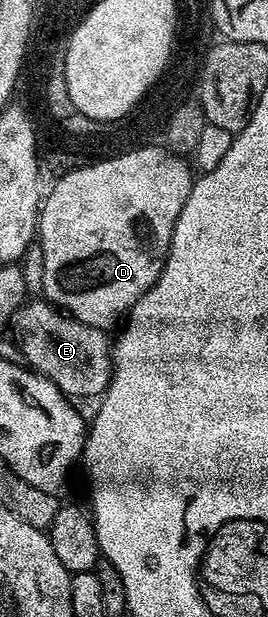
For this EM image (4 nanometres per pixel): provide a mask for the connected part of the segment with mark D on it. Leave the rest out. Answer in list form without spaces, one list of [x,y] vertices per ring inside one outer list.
[[[136,146],[130,152],[122,153],[121,156],[112,156],[109,160],[98,161],[97,164],[88,162],[83,168],[74,169],[73,172],[59,177],[55,183],[56,185],[49,192],[47,189],[46,195],[43,197],[38,225],[38,241],[41,244],[45,263],[43,299],[50,304],[55,304],[57,308],[68,313],[69,316],[73,316],[75,320],[86,326],[94,326],[105,330],[111,330],[112,327],[115,329],[132,311],[132,307],[152,289],[154,282],[158,282],[158,278],[162,274],[164,263],[168,257],[168,247],[172,245],[172,235],[176,229],[178,216],[182,214],[182,208],[186,206],[186,198],[190,194],[194,183],[193,169],[188,162],[174,160],[172,153],[169,156],[163,156],[163,152],[157,150],[149,151],[146,149],[142,152]]]

